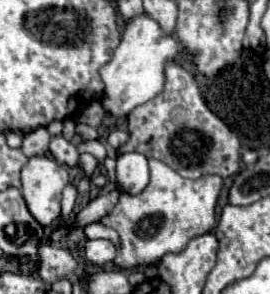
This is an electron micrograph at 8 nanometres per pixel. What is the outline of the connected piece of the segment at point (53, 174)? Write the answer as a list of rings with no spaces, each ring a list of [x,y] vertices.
[[[31,157],[21,171],[23,197],[29,211],[43,225],[51,225],[59,217],[61,191],[69,183],[67,167],[59,165],[55,159]]]

